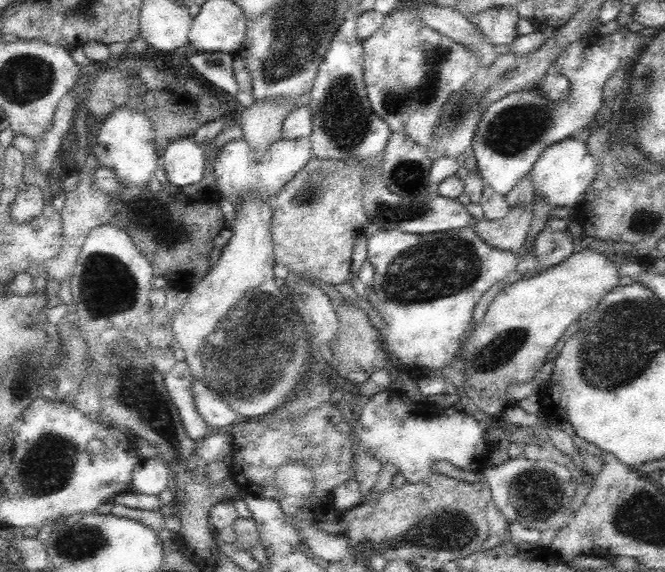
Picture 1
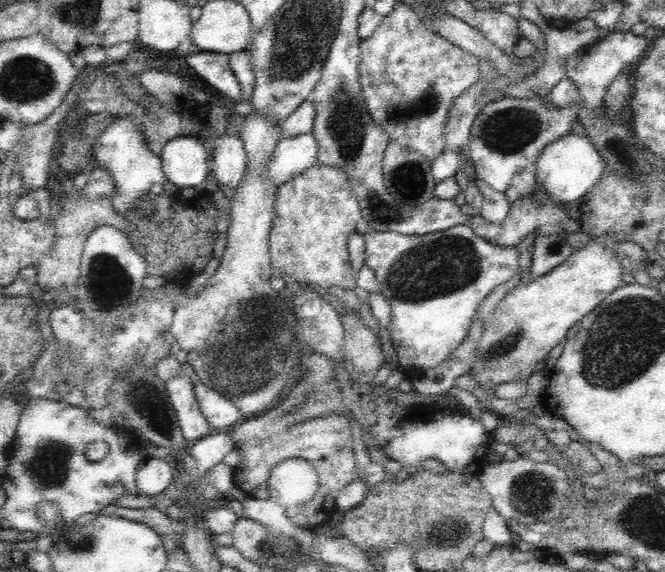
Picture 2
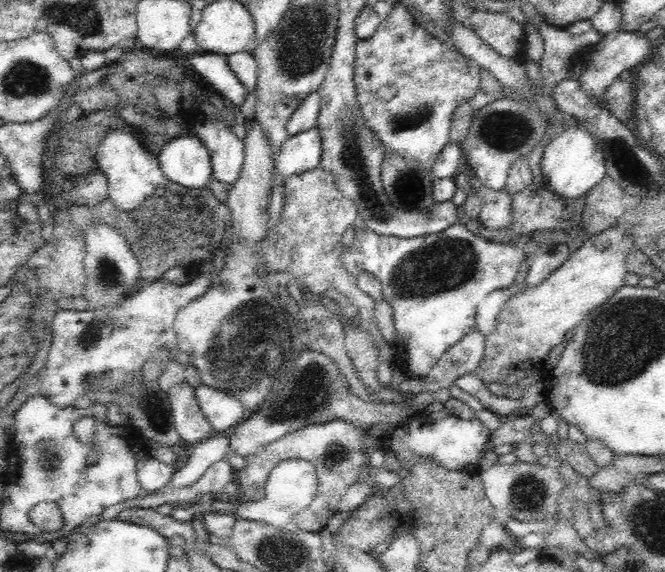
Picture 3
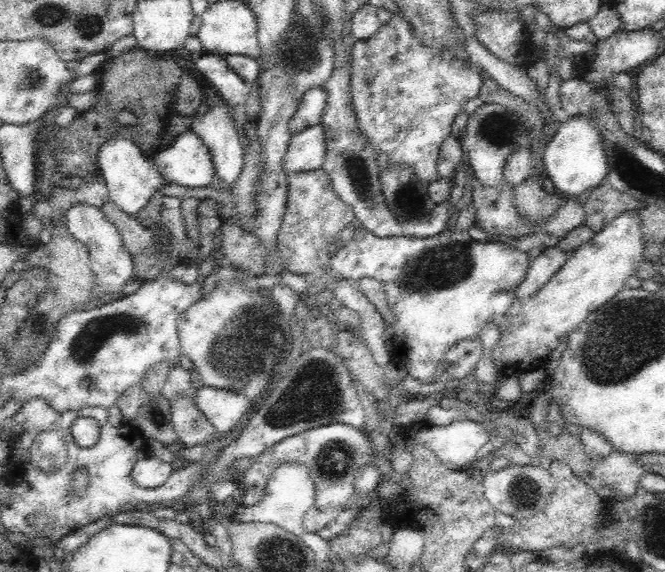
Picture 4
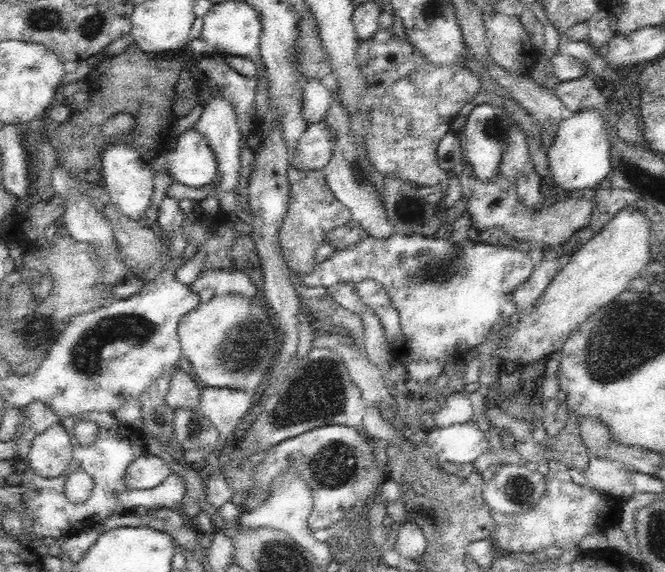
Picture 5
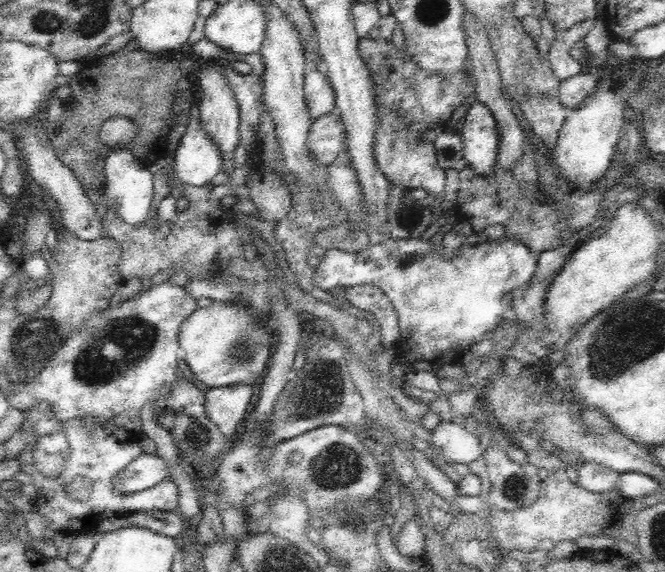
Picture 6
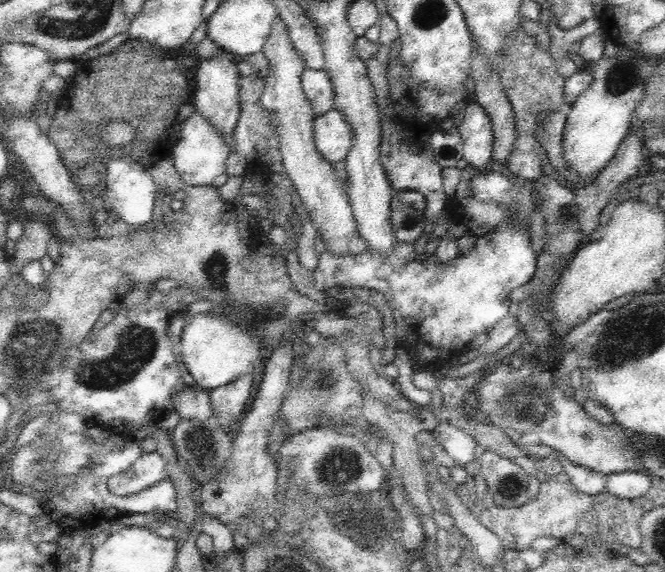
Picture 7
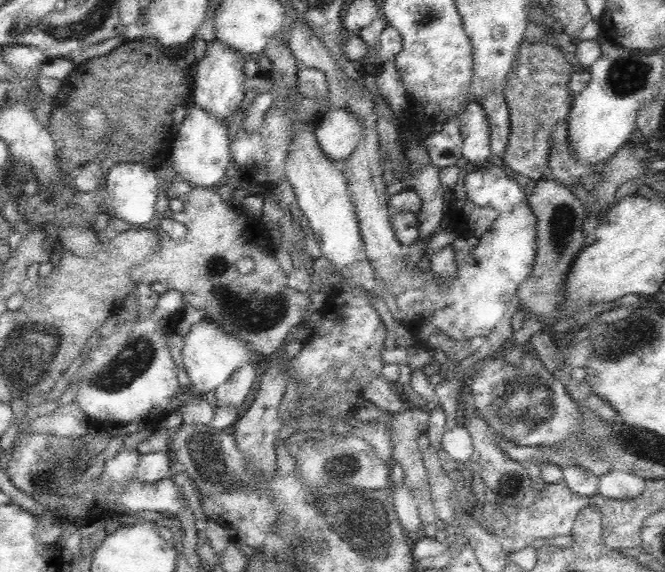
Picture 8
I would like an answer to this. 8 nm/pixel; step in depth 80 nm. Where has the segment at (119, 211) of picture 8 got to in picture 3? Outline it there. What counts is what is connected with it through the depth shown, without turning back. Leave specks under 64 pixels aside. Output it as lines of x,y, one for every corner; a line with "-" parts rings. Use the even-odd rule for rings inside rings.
122,126
110,130
102,138
94,156
98,168
107,176
108,197
116,209
122,212
134,211
158,186
170,184
160,168
157,155
146,150
146,147
136,139
136,135
130,133
130,129
130,126

